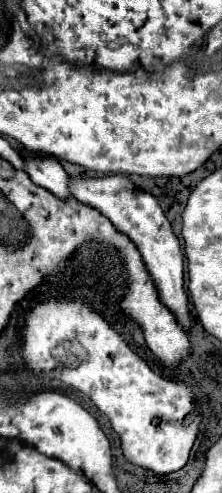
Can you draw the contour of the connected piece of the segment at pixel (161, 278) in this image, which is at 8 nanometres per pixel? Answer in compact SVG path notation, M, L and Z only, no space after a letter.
M108 175L108 177L92 177L92 179L70 179L72 195L80 203L100 211L104 217L110 219L110 223L124 235L130 237L130 241L136 245L136 249L142 255L142 261L158 289L160 301L174 313L178 323L186 333L192 329L192 319L188 311L188 297L184 293L184 255L180 251L180 241L172 233L170 221L166 219L162 207L158 201L146 193L134 187L134 183L124 175Z

